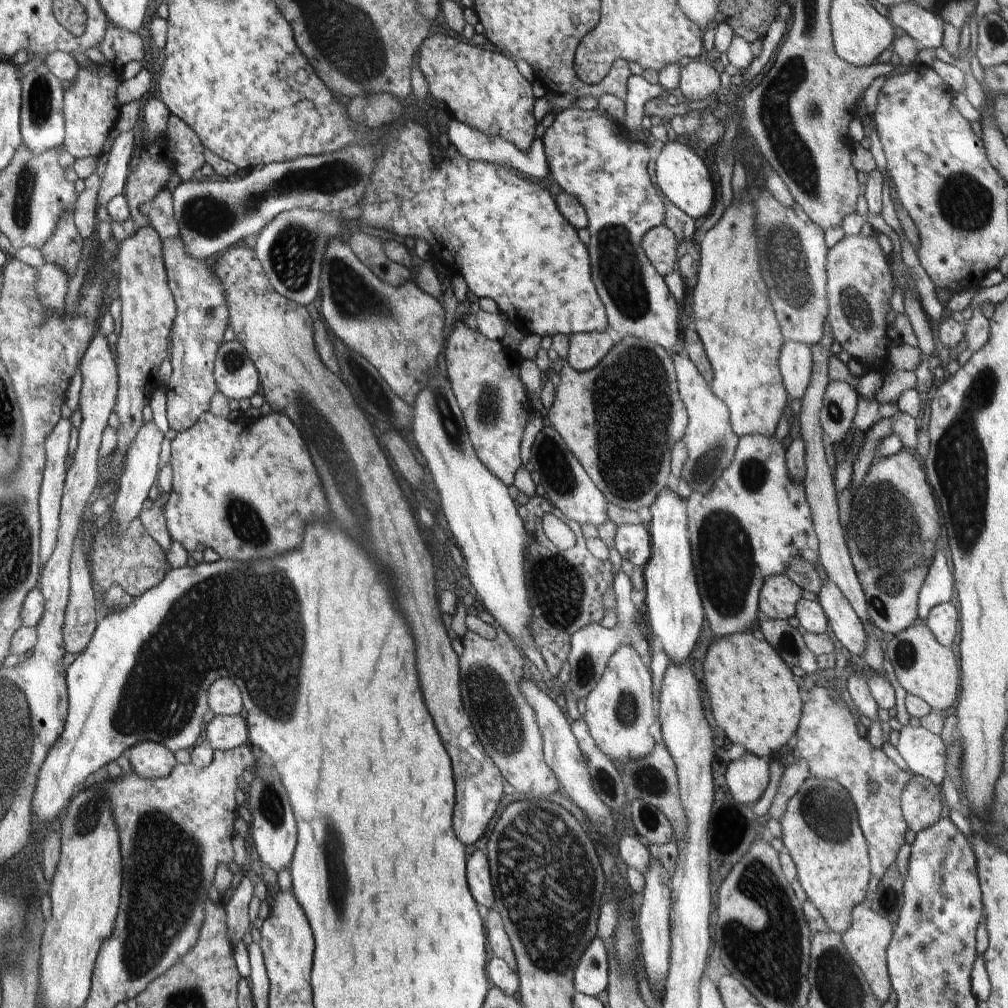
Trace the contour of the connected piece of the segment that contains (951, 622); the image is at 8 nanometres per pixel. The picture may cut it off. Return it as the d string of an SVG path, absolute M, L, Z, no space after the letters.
M951 603L936 605L924 621L936 640L944 647L951 648L956 638L957 609Z

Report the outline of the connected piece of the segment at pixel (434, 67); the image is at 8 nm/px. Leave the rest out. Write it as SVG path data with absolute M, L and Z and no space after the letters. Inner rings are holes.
M430 34L419 46L416 62L429 86L430 96L444 102L449 116L487 137L502 137L527 153L536 139L532 84L518 71L509 55L489 46L466 44L442 34Z

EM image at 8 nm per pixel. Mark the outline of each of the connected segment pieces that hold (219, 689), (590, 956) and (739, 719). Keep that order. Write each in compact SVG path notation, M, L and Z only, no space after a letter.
M215 680L210 685L208 700L209 709L215 715L236 716L242 712L243 700L240 698L240 690L232 680Z
M598 936L589 944L582 954L573 976L575 990L585 995L598 996L608 988L609 954L606 946Z
M748 630L715 638L703 660L703 671L704 690L709 696L712 719L718 728L722 728L734 744L744 746L746 751L761 759L778 754L795 734L803 709L800 689L794 681L791 664L783 661L770 643L756 639L751 630Z

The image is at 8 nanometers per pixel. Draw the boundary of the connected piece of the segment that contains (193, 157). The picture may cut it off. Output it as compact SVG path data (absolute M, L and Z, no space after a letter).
M170 113L164 133L167 145L173 154L173 169L182 181L194 179L194 172L206 163L205 147L198 135L178 116Z

